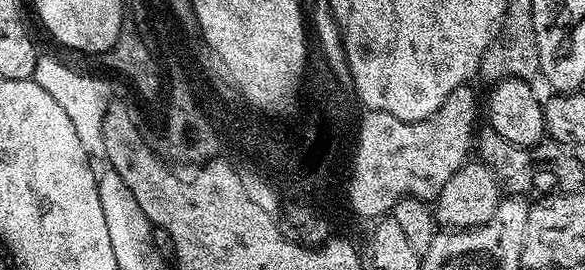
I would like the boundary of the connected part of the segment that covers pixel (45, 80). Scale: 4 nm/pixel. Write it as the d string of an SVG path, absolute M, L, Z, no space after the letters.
M47 54L40 55L33 79L41 86L41 90L45 90L45 94L50 94L61 105L61 110L65 110L88 157L102 159L105 152L104 116L113 100L110 86L103 79L77 72Z

